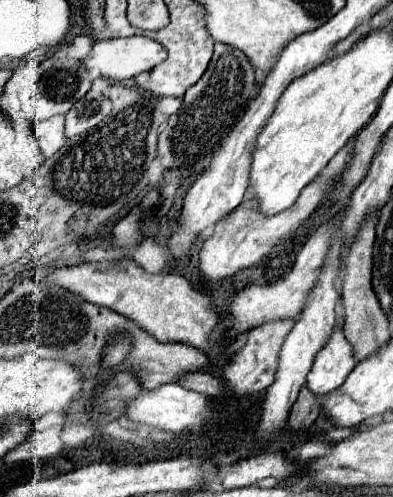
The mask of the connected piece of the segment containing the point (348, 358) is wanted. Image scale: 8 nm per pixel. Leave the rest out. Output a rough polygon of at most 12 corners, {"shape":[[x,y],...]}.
{"shape":[[336,324],[316,354],[306,386],[324,396],[342,386],[354,350]]}

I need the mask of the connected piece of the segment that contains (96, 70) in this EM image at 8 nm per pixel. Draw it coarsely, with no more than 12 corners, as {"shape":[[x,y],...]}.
{"shape":[[146,36],[98,40],[90,78],[134,78],[166,58]]}

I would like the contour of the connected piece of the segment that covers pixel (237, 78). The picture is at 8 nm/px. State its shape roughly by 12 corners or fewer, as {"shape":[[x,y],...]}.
{"shape":[[216,44],[158,136],[166,170],[214,152],[254,96],[254,68]]}

